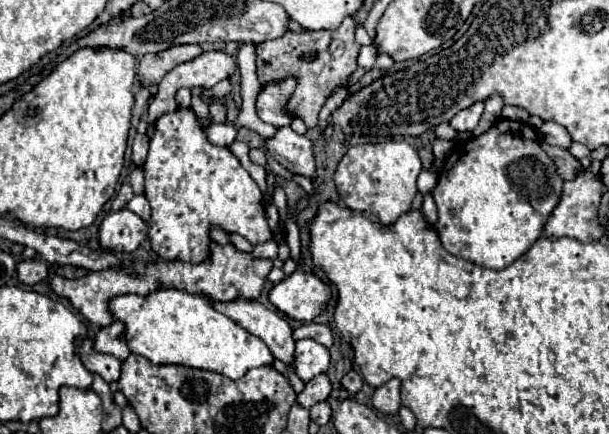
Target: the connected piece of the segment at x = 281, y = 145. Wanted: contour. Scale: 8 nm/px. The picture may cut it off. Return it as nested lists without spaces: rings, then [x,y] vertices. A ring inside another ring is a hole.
[[[290,126],[278,128],[276,136],[272,140],[266,140],[266,148],[292,174],[300,174],[310,180],[318,176],[316,162],[312,156],[314,142],[306,136],[296,134]]]

